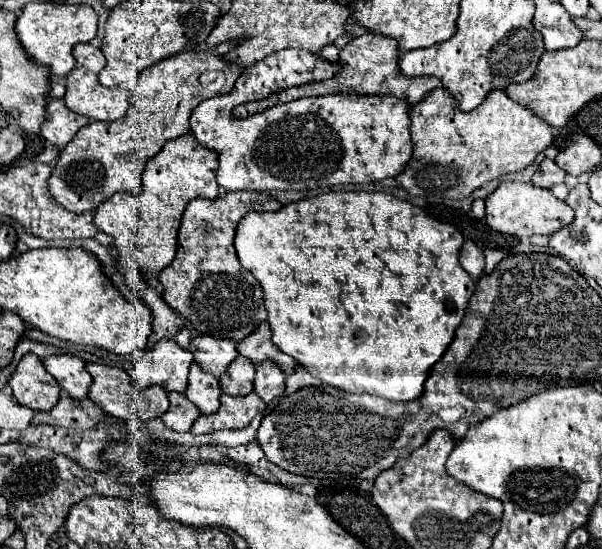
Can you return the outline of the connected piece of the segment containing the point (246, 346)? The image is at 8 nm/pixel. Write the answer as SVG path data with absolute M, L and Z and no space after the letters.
M262 322L258 326L258 330L254 330L254 334L246 336L236 346L238 346L238 352L242 356L246 356L248 360L252 360L254 364L260 364L264 360L272 360L282 368L284 374L292 374L296 368L296 360L290 358L288 354L280 352L270 338L272 338L272 332L270 332L268 322Z

